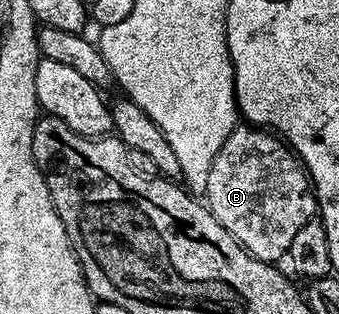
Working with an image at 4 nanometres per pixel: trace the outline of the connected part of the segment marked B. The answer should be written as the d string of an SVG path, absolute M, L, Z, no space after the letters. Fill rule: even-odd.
M238 126L232 134L228 134L212 162L212 170L208 170L204 200L216 222L220 222L220 226L224 226L224 230L228 230L228 234L232 234L232 238L248 250L248 254L271 262L278 261L285 254L288 246L292 246L296 230L300 230L304 222L315 219L318 210L310 173L294 155L294 149L273 131L257 126Z

